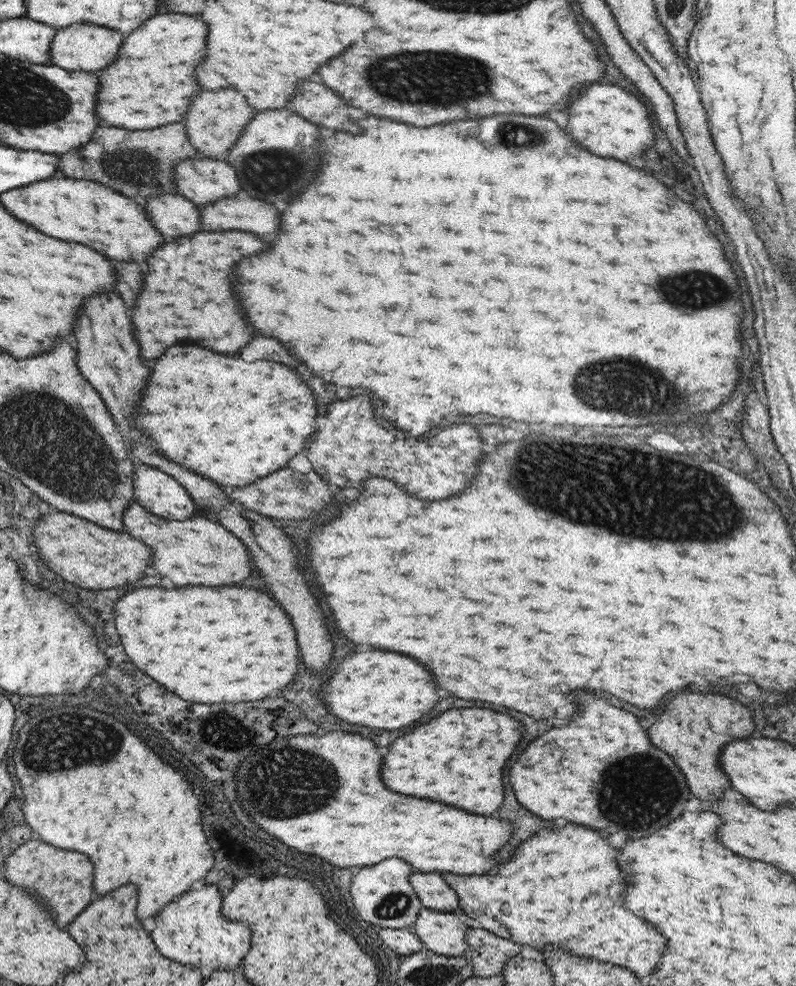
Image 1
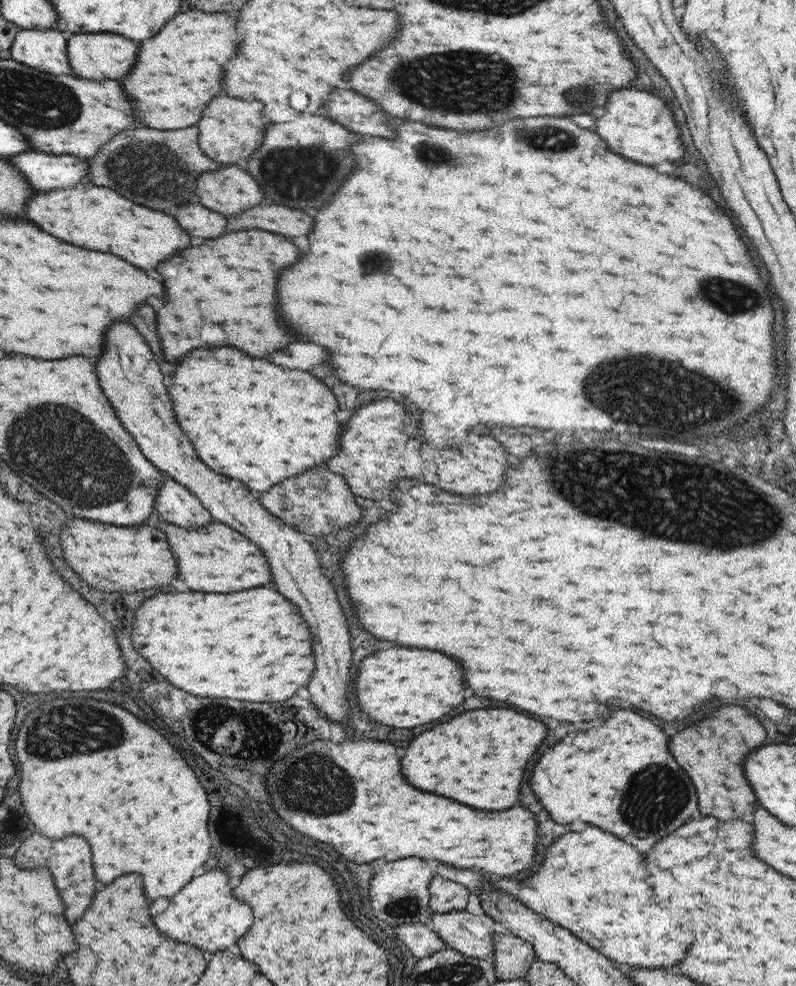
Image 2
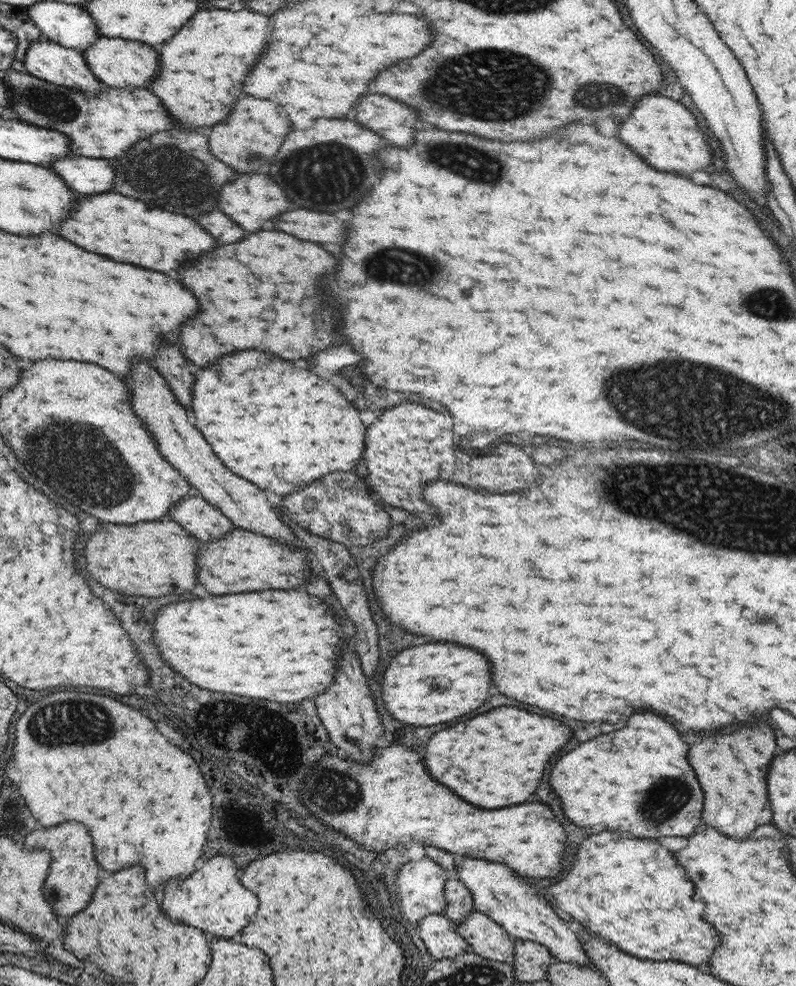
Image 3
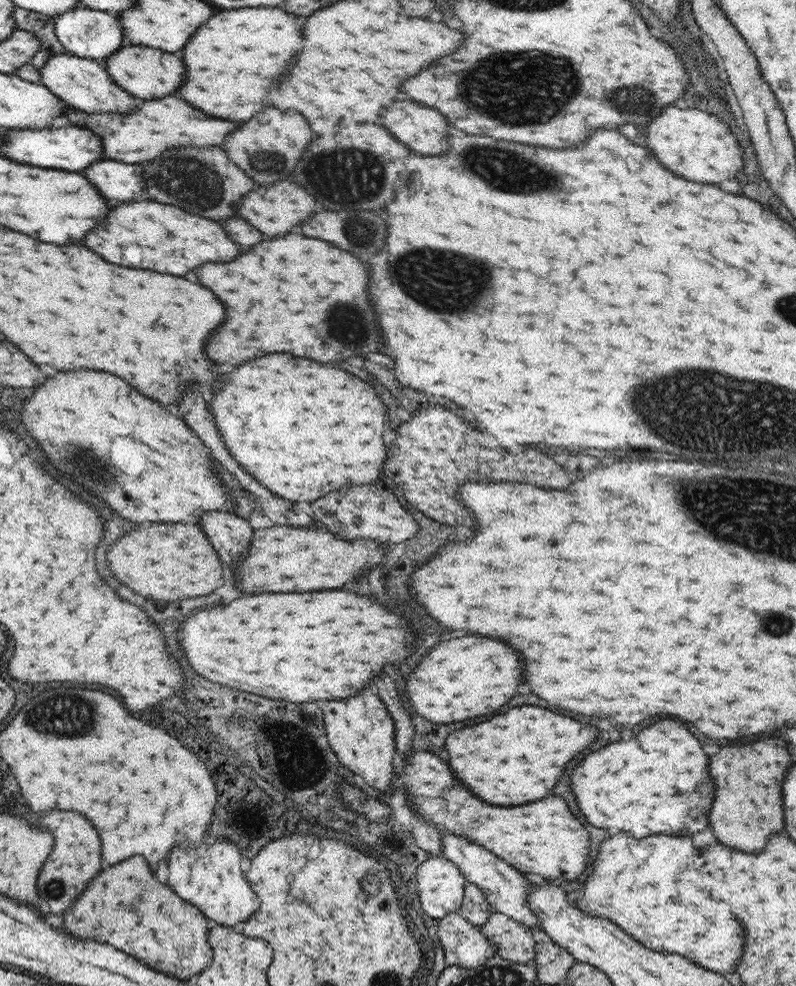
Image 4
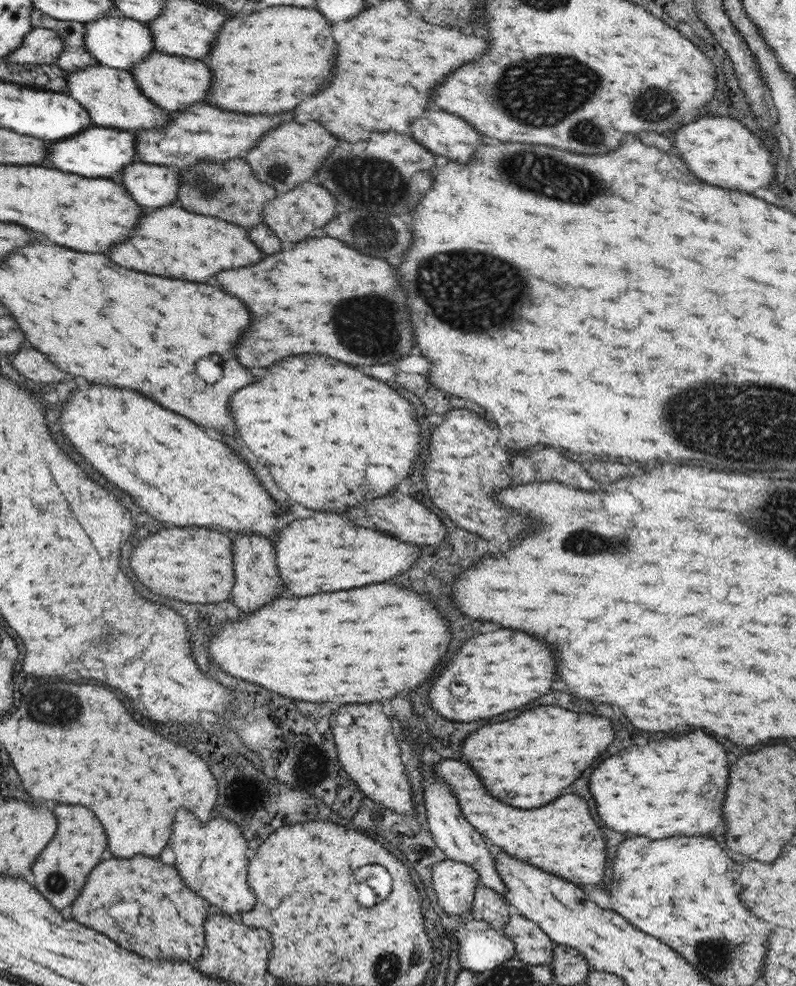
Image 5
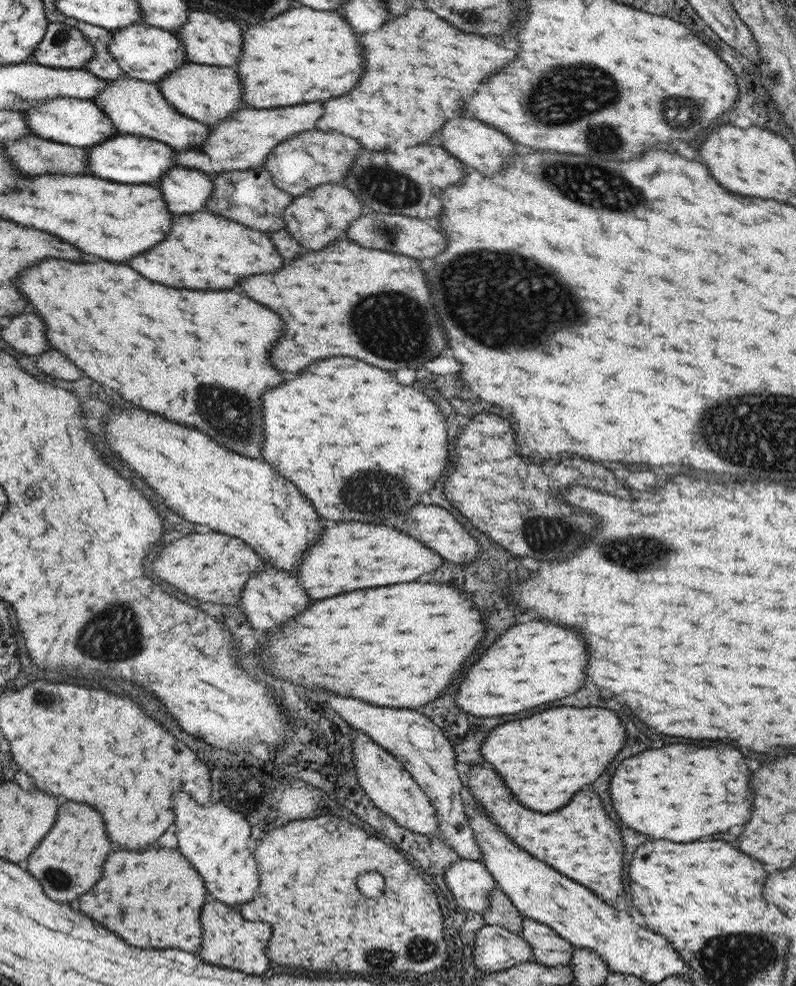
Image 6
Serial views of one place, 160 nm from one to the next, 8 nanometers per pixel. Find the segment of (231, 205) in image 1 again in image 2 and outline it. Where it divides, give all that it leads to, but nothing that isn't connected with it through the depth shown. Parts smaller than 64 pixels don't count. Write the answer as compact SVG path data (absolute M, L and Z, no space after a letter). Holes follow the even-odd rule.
M258 206L250 212L244 212L238 218L230 218L227 222L230 230L260 228L294 238L308 236L314 226L314 218L310 214L286 206Z

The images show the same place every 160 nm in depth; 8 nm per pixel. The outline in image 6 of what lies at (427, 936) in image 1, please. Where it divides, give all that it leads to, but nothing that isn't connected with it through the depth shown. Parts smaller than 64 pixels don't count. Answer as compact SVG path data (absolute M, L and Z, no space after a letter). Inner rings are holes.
M526 917L520 935L533 948L534 963L551 967L564 967L571 963L575 947L552 928Z

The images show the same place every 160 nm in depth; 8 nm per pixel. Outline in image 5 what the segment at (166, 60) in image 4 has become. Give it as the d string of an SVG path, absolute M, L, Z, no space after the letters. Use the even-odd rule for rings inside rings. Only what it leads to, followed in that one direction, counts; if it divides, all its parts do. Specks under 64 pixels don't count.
M155 51L147 56L140 64L135 64L131 70L128 70L137 80L142 92L149 99L158 104L170 114L178 113L179 110L185 110L197 104L206 102L210 86L212 86L212 72L207 64L200 60L190 60L185 56L172 56Z

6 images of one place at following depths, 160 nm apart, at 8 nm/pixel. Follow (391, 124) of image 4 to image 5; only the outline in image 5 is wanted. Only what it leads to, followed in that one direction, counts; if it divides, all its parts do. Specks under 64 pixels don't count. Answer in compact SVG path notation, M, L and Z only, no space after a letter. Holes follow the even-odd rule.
M426 112L424 118L418 118L412 124L412 128L414 140L441 160L468 162L485 144L480 132L448 112Z

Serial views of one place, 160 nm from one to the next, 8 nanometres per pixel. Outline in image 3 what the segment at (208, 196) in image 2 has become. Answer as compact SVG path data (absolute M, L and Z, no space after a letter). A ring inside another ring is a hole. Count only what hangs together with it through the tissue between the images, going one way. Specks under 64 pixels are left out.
M264 170L258 173L240 173L237 178L222 187L218 210L222 210L230 218L236 218L234 222L238 222L242 228L246 228L250 232L258 232L264 228L266 222L272 222L280 214L290 210L290 198Z

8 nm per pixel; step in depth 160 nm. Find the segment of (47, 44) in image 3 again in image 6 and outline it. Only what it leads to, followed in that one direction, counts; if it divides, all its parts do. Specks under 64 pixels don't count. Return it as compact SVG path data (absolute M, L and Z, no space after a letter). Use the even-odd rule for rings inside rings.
M123 75L114 80L107 80L107 88L92 102L110 117L118 133L150 137L177 150L199 150L209 136L208 126L178 112L165 99L156 83Z

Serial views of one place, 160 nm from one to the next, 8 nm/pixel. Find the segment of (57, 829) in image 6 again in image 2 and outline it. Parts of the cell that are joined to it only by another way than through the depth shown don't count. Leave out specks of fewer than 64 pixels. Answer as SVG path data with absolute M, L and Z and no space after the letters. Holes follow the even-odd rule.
M32 834L30 838L22 842L18 852L14 854L14 860L18 860L18 864L22 864L24 868L38 868L38 866L50 868L50 872L54 872L54 880L58 880L58 892L62 892L62 902L66 904L66 920L76 922L80 916L84 916L84 912L92 904L92 896L96 888L96 878L92 870L92 854L84 838L66 836L60 840L52 840L40 834Z

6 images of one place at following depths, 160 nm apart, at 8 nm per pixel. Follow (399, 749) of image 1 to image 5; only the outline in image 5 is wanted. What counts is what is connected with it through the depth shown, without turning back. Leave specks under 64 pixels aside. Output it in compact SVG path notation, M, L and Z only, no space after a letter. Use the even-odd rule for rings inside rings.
M540 706L520 716L484 726L464 742L464 758L482 772L488 792L516 808L540 808L588 770L614 740L612 722L604 716L590 716L560 706Z

